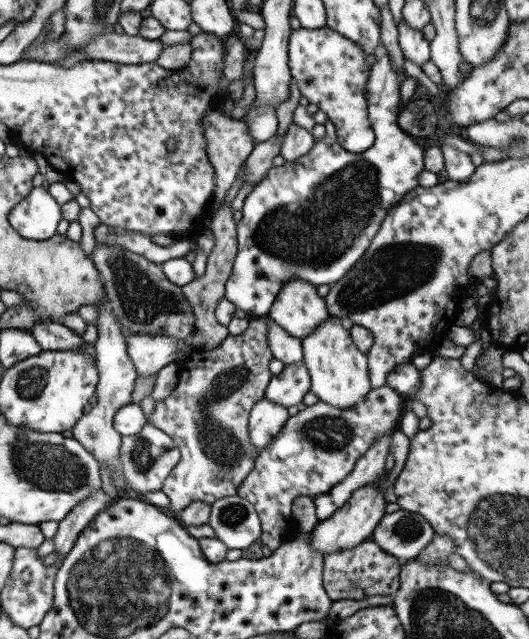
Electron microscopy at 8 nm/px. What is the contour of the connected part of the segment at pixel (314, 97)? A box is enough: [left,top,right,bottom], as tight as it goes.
[287,26,374,154]

